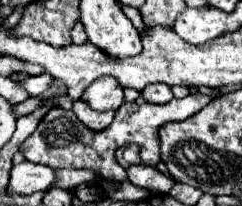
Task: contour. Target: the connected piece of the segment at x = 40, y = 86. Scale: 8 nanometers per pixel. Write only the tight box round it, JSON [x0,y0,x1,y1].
[17,74,53,96]

